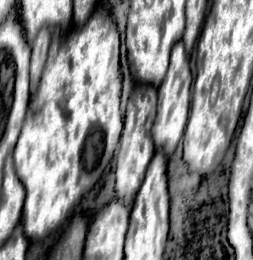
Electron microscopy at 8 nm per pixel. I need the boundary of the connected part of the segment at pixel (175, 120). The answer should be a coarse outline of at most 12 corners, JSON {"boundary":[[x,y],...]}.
{"boundary":[[184,44],[172,50],[152,126],[168,158],[188,122],[190,74]]}

